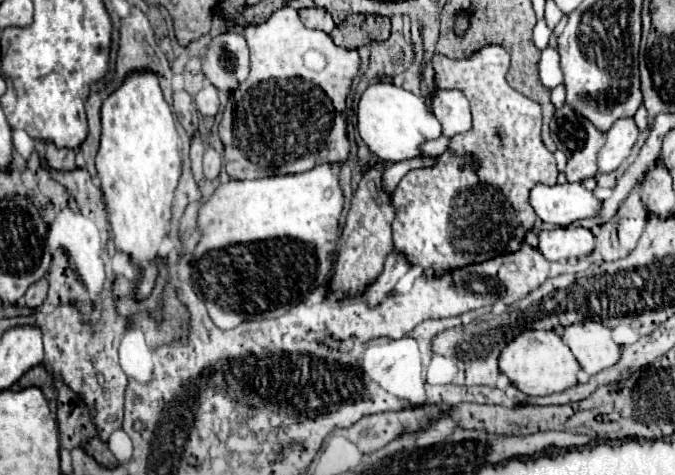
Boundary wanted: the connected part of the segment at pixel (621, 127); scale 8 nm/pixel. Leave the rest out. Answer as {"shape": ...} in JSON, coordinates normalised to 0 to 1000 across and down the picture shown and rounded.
{"shape":[[[920,248],[911,265],[896,282],[896,307],[887,320],[884,354],[887,362],[908,362],[920,349],[920,341],[932,328],[938,303],[944,299],[947,274],[938,248]]]}

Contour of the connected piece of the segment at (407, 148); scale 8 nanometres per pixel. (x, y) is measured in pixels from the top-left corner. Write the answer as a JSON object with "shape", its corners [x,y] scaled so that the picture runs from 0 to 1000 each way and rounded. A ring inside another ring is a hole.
{"shape":[[[579,173],[547,181],[532,211],[532,282],[547,316],[567,341],[597,341],[624,328],[624,303],[653,286],[653,261],[639,240],[630,206],[615,202]]]}

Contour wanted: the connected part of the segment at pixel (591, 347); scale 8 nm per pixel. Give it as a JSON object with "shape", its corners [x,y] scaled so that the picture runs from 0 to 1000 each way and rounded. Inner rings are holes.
{"shape":[[[861,678],[837,691],[837,724],[846,733],[870,787],[887,787],[920,754],[920,728],[908,720],[905,695],[884,678]]]}

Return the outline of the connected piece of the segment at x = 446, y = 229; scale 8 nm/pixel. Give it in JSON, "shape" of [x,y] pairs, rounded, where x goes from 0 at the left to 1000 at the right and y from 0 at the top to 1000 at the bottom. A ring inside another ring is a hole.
{"shape":[[[698,274],[668,291],[665,316],[647,333],[641,354],[606,358],[585,404],[579,429],[585,442],[582,509],[585,531],[597,535],[609,560],[641,568],[644,581],[698,552],[719,552],[739,535],[769,526],[778,493],[793,476],[793,442],[784,429],[784,404],[793,387],[825,387],[825,354],[819,324],[807,303],[769,303],[766,312],[736,312],[730,295],[698,295]]]}

